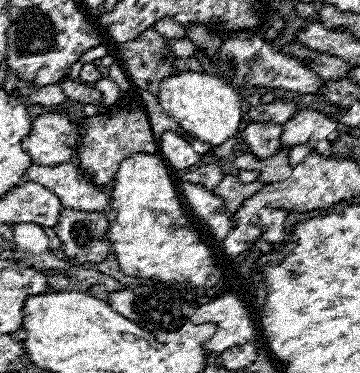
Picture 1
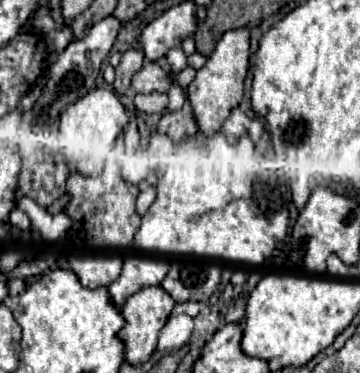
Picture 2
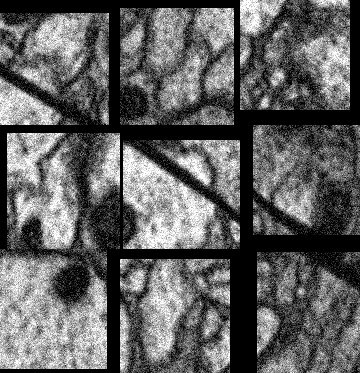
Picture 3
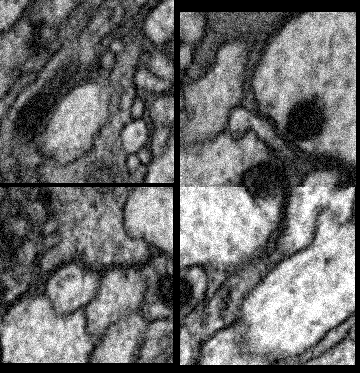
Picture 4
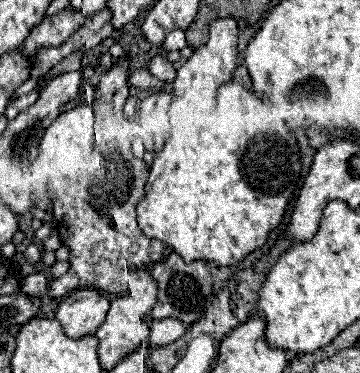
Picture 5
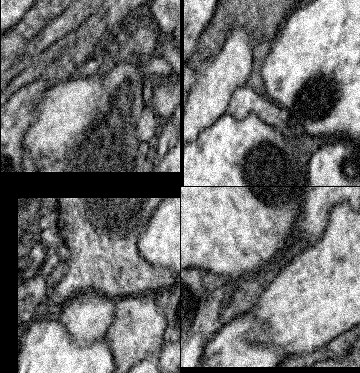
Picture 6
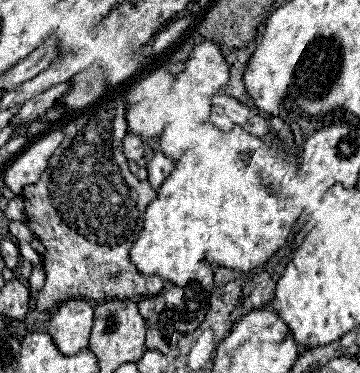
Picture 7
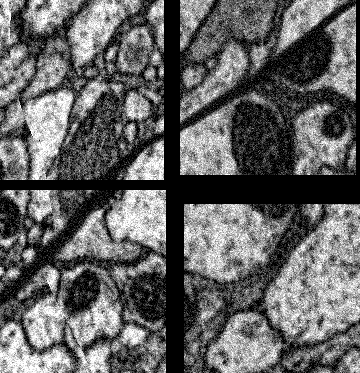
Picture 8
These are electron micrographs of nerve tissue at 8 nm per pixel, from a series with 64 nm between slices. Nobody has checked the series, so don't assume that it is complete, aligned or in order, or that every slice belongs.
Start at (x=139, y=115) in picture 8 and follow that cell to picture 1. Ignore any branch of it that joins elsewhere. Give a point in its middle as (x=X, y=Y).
(x=234, y=193)

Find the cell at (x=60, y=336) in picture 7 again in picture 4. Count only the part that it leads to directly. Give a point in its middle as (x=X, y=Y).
(x=72, y=288)

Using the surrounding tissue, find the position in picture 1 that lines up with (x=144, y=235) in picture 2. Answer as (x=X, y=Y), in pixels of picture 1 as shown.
(x=138, y=165)

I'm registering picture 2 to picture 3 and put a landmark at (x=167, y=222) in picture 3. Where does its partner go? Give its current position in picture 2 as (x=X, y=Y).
(x=216, y=176)

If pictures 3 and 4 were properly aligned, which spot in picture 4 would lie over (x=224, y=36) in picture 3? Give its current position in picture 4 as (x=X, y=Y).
(x=68, y=323)

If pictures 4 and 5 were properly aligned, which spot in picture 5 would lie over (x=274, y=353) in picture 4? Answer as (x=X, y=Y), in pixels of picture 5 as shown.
(x=290, y=352)

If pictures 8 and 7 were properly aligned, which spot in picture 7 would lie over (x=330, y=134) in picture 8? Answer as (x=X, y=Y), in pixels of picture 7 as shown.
(x=344, y=154)

